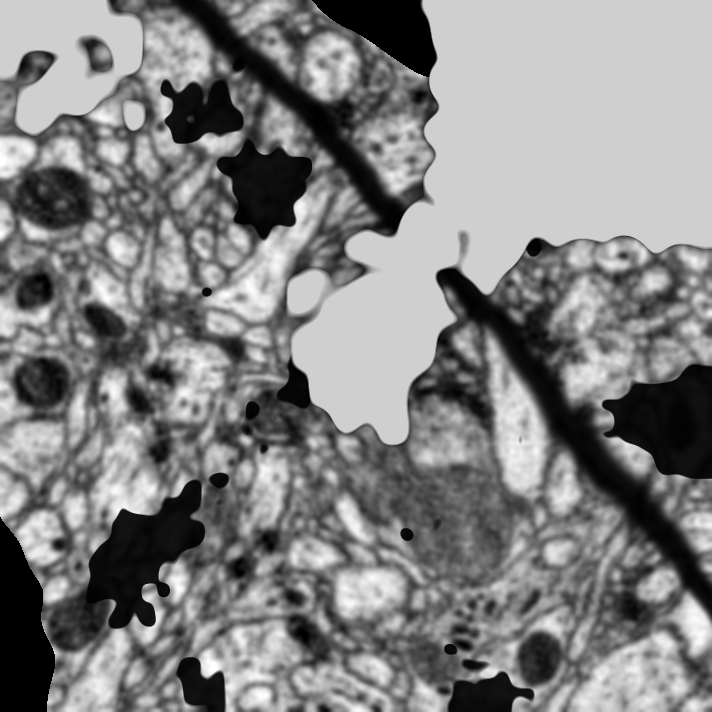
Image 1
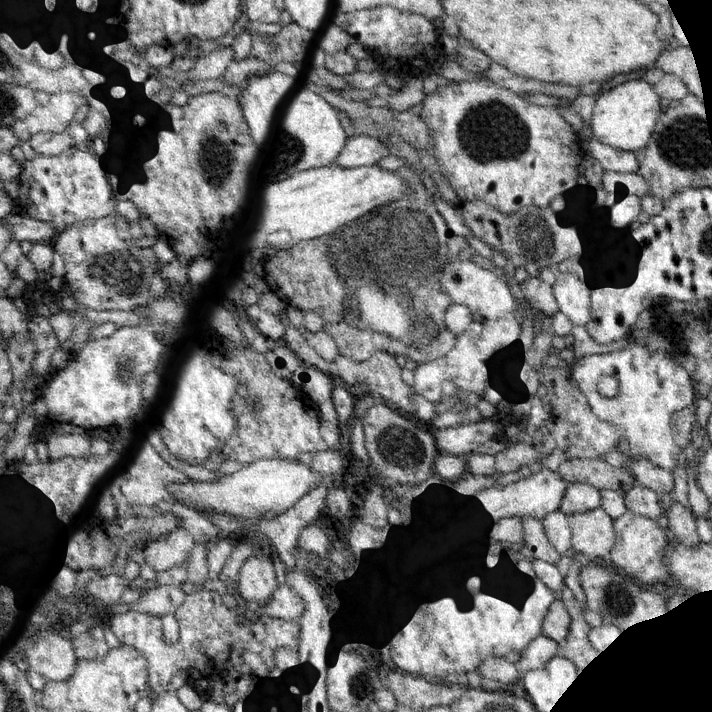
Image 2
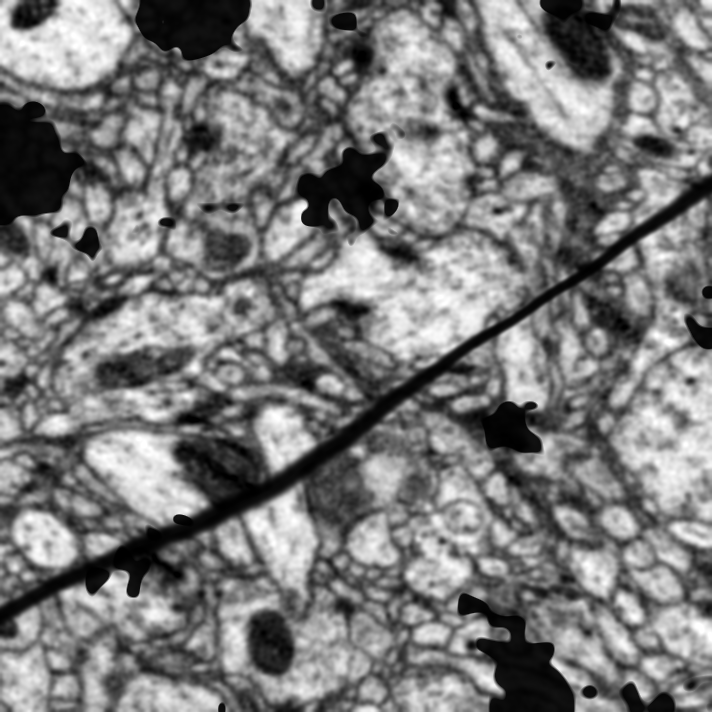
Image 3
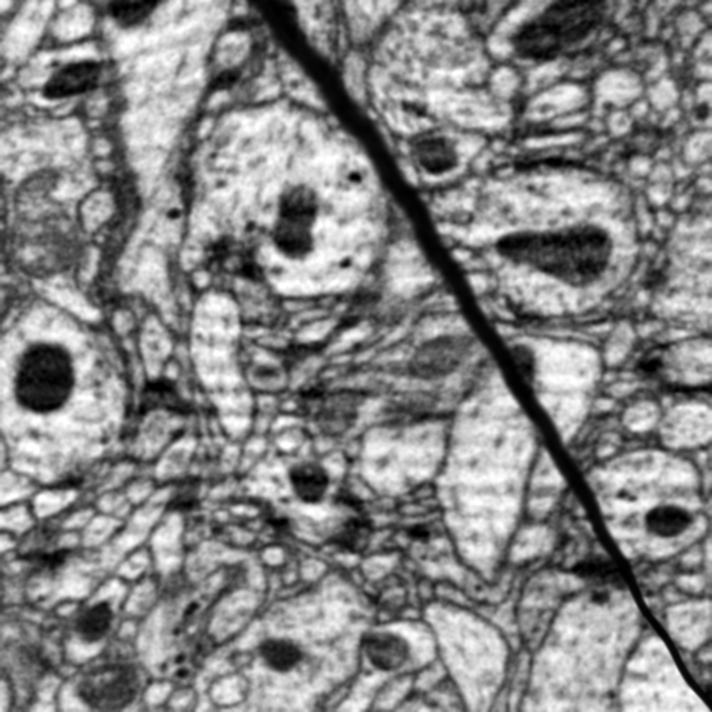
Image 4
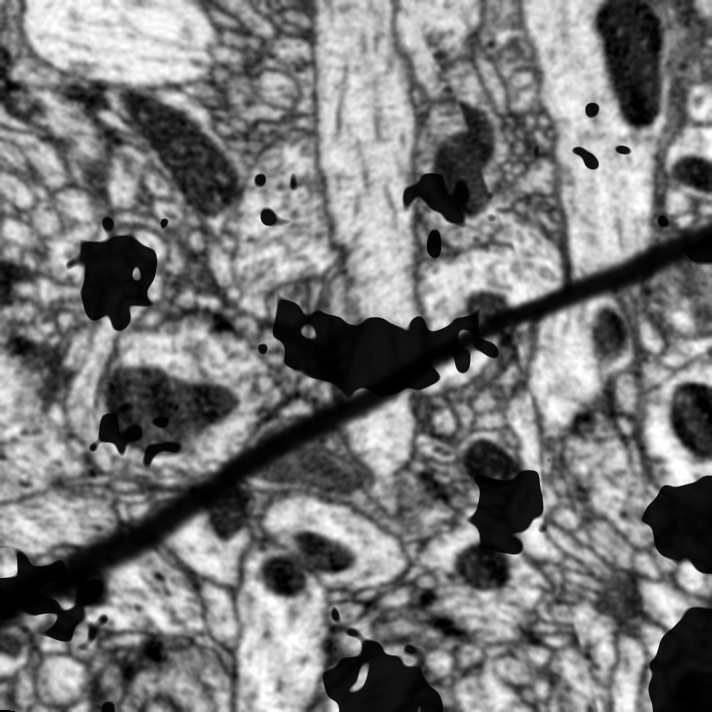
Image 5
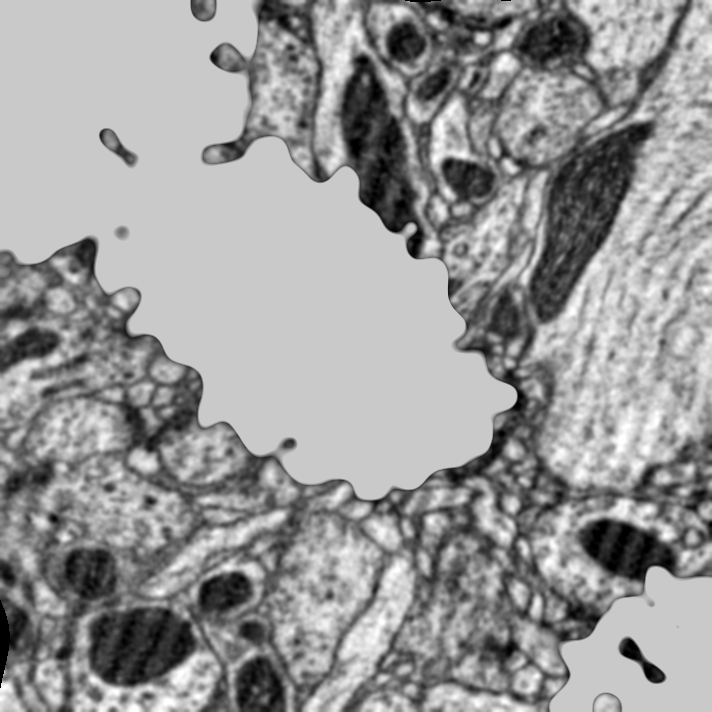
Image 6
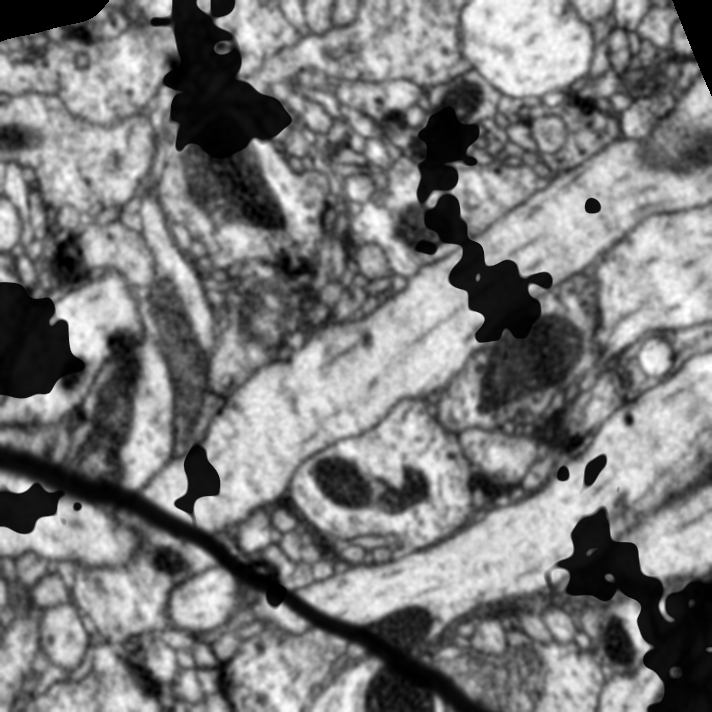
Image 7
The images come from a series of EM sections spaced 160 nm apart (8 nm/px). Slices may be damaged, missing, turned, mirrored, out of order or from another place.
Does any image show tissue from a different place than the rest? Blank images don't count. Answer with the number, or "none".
6

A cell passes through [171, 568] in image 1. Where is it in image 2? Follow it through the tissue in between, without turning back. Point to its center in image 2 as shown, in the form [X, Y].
[581, 499]

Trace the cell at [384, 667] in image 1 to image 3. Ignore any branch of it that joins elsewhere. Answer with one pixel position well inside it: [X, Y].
[433, 633]

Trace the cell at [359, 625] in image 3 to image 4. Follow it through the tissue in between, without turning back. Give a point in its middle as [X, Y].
[374, 568]

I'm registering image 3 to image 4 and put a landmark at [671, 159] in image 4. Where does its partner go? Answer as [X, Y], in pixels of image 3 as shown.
[35, 309]

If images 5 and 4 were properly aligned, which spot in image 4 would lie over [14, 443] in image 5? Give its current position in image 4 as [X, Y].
[711, 283]

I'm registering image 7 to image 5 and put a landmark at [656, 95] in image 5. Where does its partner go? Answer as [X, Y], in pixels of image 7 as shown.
[654, 528]

